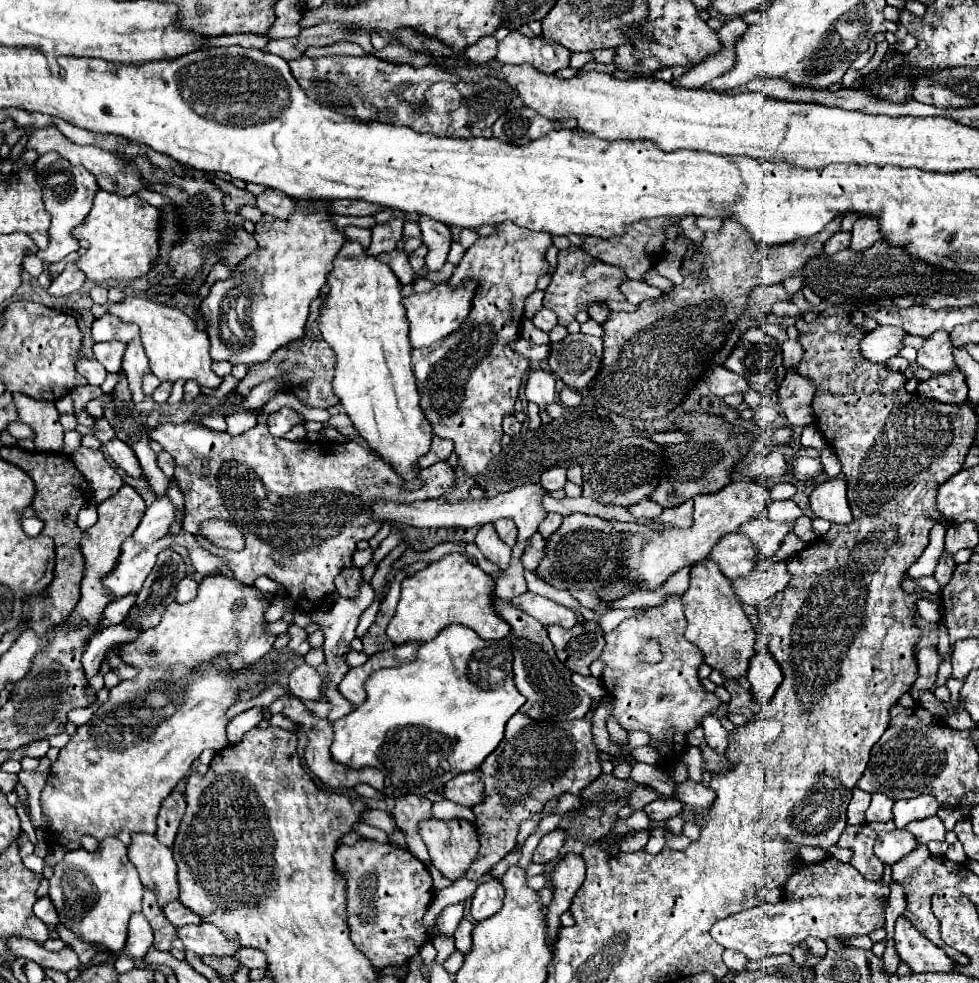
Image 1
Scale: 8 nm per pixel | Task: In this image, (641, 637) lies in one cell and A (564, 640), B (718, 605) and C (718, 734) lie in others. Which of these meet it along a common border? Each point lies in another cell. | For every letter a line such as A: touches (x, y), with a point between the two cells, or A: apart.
A: touches (603, 647)
B: touches (685, 629)
C: touches (703, 719)

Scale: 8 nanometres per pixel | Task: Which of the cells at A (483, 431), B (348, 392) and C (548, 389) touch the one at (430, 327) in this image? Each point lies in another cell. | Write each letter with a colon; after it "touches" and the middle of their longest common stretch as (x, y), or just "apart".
A: touches (463, 319)
B: touches (408, 322)
C: apart

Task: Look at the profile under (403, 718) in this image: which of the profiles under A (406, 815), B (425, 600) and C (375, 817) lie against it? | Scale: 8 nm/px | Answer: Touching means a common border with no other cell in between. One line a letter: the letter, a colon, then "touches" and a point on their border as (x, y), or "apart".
A: touches (418, 795)
B: touches (469, 628)
C: apart

